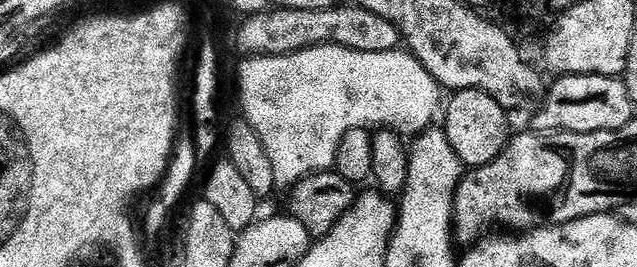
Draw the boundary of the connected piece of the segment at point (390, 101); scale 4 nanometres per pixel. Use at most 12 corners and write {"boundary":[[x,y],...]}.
{"boundary":[[319,45],[240,65],[277,178],[346,131],[419,135],[441,86],[411,52]]}

